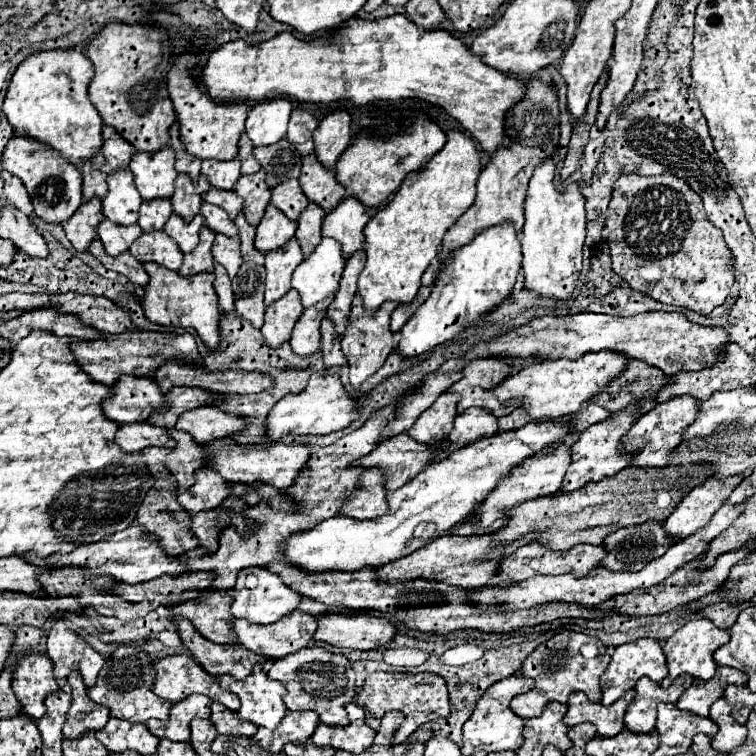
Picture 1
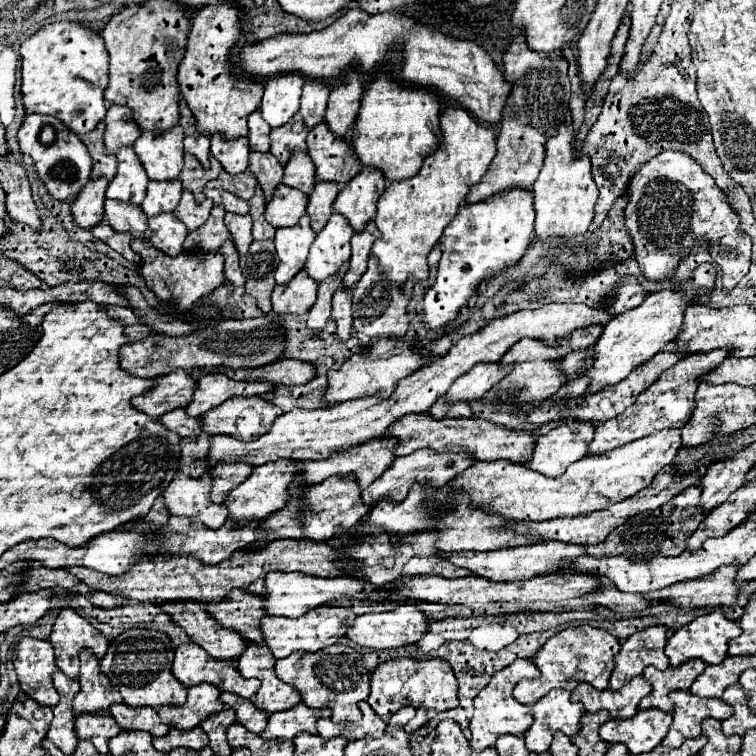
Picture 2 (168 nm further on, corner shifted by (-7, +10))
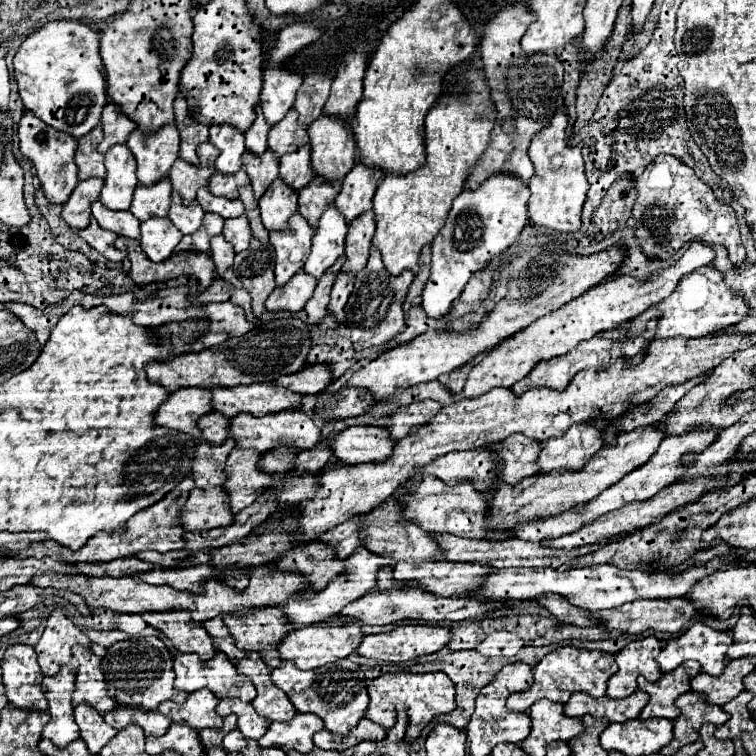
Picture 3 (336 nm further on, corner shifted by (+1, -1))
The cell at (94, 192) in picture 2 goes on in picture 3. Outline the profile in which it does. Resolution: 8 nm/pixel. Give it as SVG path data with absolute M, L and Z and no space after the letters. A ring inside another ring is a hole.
M84 179L76 185L70 199L64 203L62 219L76 231L86 229L90 223L90 205L94 199L98 199L100 189L104 185L104 179Z

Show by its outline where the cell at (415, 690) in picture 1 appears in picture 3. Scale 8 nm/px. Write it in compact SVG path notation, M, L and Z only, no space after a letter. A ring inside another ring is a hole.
M382 673L368 685L370 705L366 709L366 719L382 725L386 731L396 723L396 703L406 703L408 707L408 729L406 729L406 743L414 743L422 729L438 715L450 713L454 703L454 685L444 673Z

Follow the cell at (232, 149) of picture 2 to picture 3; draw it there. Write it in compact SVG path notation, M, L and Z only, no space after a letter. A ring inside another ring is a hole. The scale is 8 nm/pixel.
M216 125L210 127L210 143L220 151L216 157L216 171L224 175L234 175L242 169L242 153L246 151L244 147L244 135L230 127L230 125Z

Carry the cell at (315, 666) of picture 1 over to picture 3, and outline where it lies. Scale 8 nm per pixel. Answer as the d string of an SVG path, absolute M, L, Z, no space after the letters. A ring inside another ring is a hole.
M282 663L280 667L272 669L272 681L280 687L292 701L292 705L300 713L314 713L318 715L326 729L336 735L350 735L352 727L364 717L368 707L368 693L364 673L356 671L350 663L336 665L336 669L322 667L318 671L302 671L292 663Z

